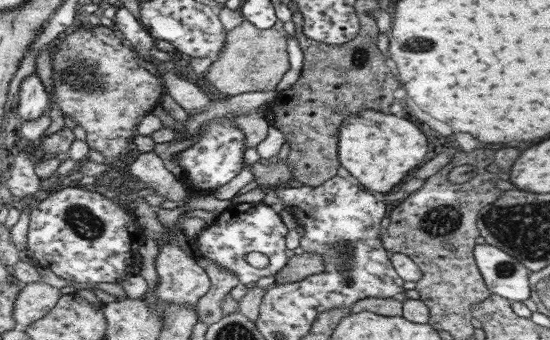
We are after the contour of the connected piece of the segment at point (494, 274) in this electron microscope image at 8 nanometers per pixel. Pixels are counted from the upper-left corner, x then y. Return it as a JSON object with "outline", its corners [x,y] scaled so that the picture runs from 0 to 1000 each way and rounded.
{"outline":[[[862,718],[860,762],[887,856],[905,874],[933,885],[960,879],[962,791],[956,791],[920,738],[896,721]]]}

